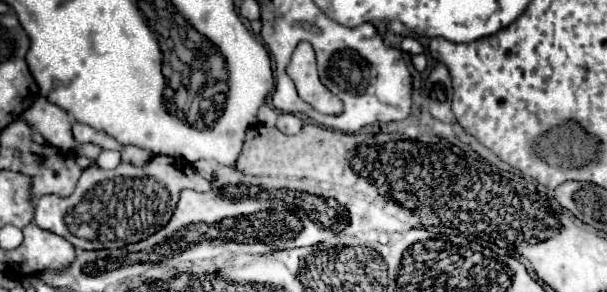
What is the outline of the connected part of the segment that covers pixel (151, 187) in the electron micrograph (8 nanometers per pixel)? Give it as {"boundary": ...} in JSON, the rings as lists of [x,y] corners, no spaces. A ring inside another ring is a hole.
{"boundary":[[[157,155],[143,167],[121,163],[111,171],[103,171],[91,165],[83,169],[71,197],[61,199],[57,195],[43,195],[35,203],[35,223],[45,231],[65,237],[73,247],[79,247],[79,249],[121,249],[125,245],[143,241],[149,235],[163,229],[163,225],[167,225],[167,221],[171,219],[171,213],[175,211],[179,193],[183,189],[195,189],[205,193],[205,191],[211,191],[211,183],[203,179],[199,173],[195,173],[195,169],[189,163],[179,165],[173,157],[167,157],[167,155]]]}

